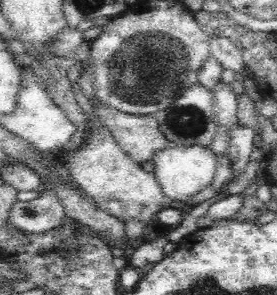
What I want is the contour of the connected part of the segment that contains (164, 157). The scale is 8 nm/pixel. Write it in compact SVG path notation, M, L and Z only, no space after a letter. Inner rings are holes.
M189 143L187 146L171 144L167 147L161 147L155 152L155 156L152 158L153 173L169 200L187 200L189 196L199 194L203 188L207 188L213 182L217 157L209 146L204 147L194 143Z

